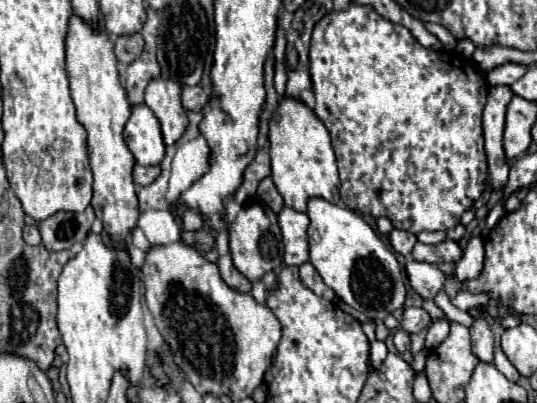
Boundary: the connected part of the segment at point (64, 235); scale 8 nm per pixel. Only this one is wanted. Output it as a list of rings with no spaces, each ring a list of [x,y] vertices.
[[[88,206],[84,212],[56,212],[38,224],[42,244],[48,250],[66,250],[86,240],[94,222],[94,210]]]

